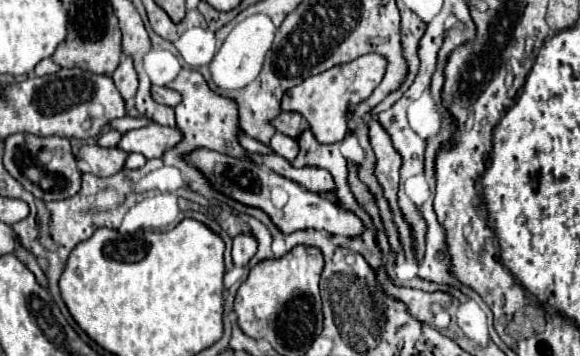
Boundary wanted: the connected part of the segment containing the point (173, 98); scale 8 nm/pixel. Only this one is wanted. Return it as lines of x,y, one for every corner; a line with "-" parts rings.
153,86
151,88
151,94
153,94
153,100
159,102
159,104
165,104
165,106
171,106
175,108
179,102
181,102
181,94
171,90
171,88
161,88
161,86

